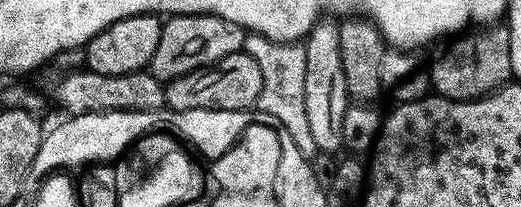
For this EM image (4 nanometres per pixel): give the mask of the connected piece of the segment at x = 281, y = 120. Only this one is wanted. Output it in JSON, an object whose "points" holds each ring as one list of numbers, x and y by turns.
{"points":[[247,33,242,50,256,64,260,64,262,87,256,106,261,113,276,116,277,125,288,132,288,140,300,148,300,152,310,156,315,152,311,129,308,128,307,113,304,112,304,68,305,48,298,42,274,42,263,34]]}

